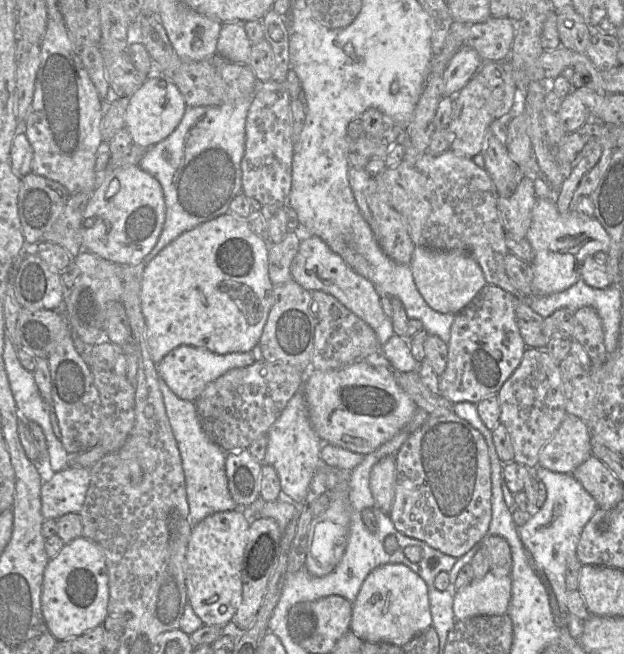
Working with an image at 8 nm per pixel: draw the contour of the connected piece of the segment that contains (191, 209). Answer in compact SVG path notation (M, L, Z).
M245 97L220 106L186 106L177 128L167 138L146 150L138 166L161 185L165 221L157 244L142 261L145 265L186 230L229 212L231 201L242 192L241 160L245 151L245 123L251 101L252 97Z

